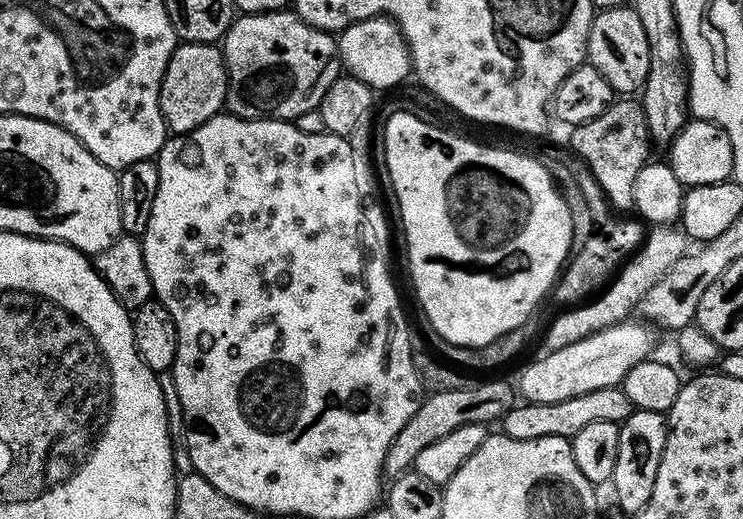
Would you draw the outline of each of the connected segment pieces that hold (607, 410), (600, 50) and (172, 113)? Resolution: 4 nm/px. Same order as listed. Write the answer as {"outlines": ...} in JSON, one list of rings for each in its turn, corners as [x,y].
{"outlines":[[[[623,387],[599,388],[586,394],[578,394],[574,398],[566,398],[553,404],[521,403],[503,417],[503,435],[519,440],[533,440],[543,436],[567,436],[571,438],[582,430],[582,426],[590,426],[590,422],[614,422],[620,424],[634,411],[626,398]]],[[[632,6],[606,8],[593,15],[586,60],[606,78],[613,93],[636,94],[643,89],[651,66],[651,48],[642,21]]],[[[177,43],[172,52],[170,62],[166,66],[166,74],[160,87],[160,109],[164,115],[167,131],[172,134],[192,132],[217,115],[225,107],[228,98],[228,71],[224,65],[224,53],[216,44]]]]}

